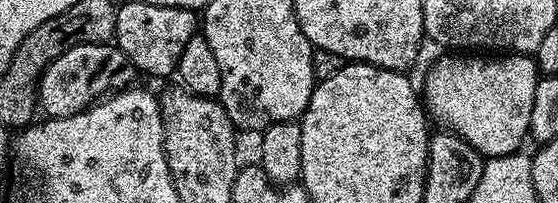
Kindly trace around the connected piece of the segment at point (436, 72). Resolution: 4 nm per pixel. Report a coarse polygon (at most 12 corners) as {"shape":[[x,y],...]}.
{"shape":[[528,54],[438,58],[424,106],[486,158],[523,149]]}

